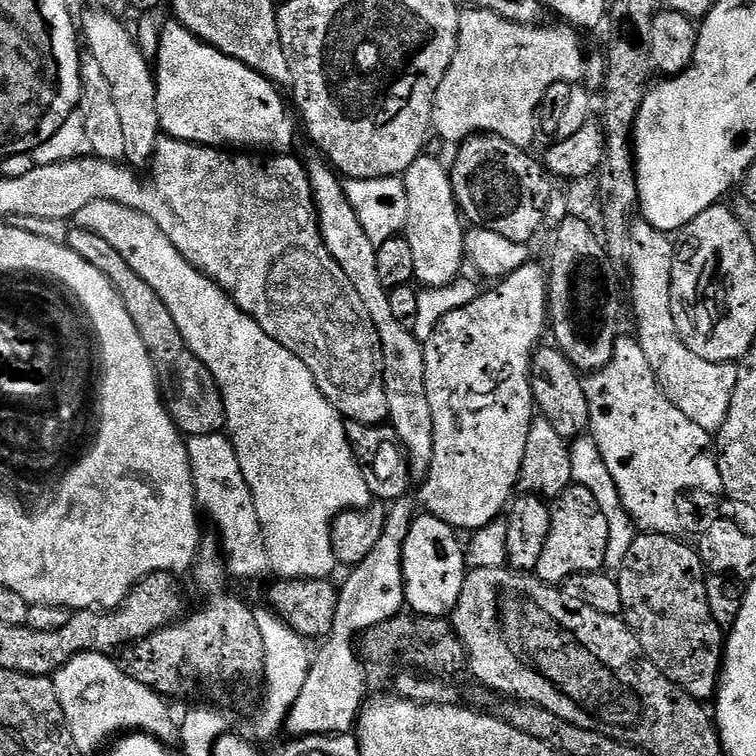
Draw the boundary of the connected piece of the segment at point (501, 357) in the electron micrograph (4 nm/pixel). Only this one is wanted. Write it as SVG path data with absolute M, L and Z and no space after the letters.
M529 262L521 266L517 272L501 279L489 292L481 291L476 300L470 302L461 309L446 314L441 318L436 333L431 341L424 345L424 357L426 358L426 398L430 398L430 414L434 414L434 442L436 453L432 459L432 468L423 481L420 492L420 500L424 506L423 511L430 516L437 516L442 522L446 522L451 528L463 530L477 530L486 527L490 523L501 519L513 499L520 482L520 471L526 454L526 442L530 434L530 426L534 419L534 401L532 398L532 358L536 355L536 349L540 340L546 336L546 325L550 320L550 303L548 288L550 276L542 265L537 262Z

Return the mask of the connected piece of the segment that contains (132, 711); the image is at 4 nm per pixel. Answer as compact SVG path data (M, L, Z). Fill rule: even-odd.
M83 652L78 654L64 668L57 670L55 676L51 677L51 682L60 699L74 746L82 754L96 752L100 747L103 749L104 740L111 741L121 734L145 732L147 736L155 736L161 742L171 741L171 736L173 738L177 735L178 724L176 720L172 721L172 712L168 709L169 701L154 689L142 686L142 682L134 682L134 678L127 676L120 669L119 663L105 653Z

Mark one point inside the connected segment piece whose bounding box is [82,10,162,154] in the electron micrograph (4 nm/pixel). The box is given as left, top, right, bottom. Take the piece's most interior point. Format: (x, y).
(132, 81)

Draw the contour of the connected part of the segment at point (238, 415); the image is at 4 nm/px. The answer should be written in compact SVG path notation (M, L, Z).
M93 200L90 206L86 206L83 211L86 220L86 226L94 234L102 234L102 238L106 238L106 242L110 242L110 246L114 246L114 250L118 250L126 258L126 262L135 267L136 272L149 284L158 296L162 298L162 302L166 302L166 306L170 310L170 314L174 314L174 322L180 327L184 334L184 339L188 342L188 349L196 353L199 358L210 370L210 374L216 379L216 384L220 387L220 393L224 399L226 406L226 425L227 435L232 441L234 450L238 454L238 466L242 466L242 474L246 474L246 482L252 491L254 498L254 510L258 510L258 522L264 531L264 550L270 558L270 566L272 572L277 577L285 580L322 580L331 577L331 573L338 568L338 563L335 558L334 550L331 548L331 532L332 521L336 519L341 512L350 511L352 509L363 509L373 503L374 497L370 486L366 486L366 478L362 474L360 464L356 460L355 454L352 452L352 447L348 441L346 434L345 419L341 416L340 411L327 400L322 394L322 390L316 385L314 374L310 374L310 370L306 366L306 362L302 362L302 358L298 358L290 350L286 350L281 346L276 339L270 334L266 334L266 330L262 330L262 326L258 326L258 322L254 322L254 318L250 318L243 310L236 305L232 297L224 292L220 287L213 282L211 278L200 272L194 265L186 259L173 246L170 238L166 238L166 234L162 234L162 230L154 221L145 214L133 208L127 208L121 204L115 204L112 200Z

